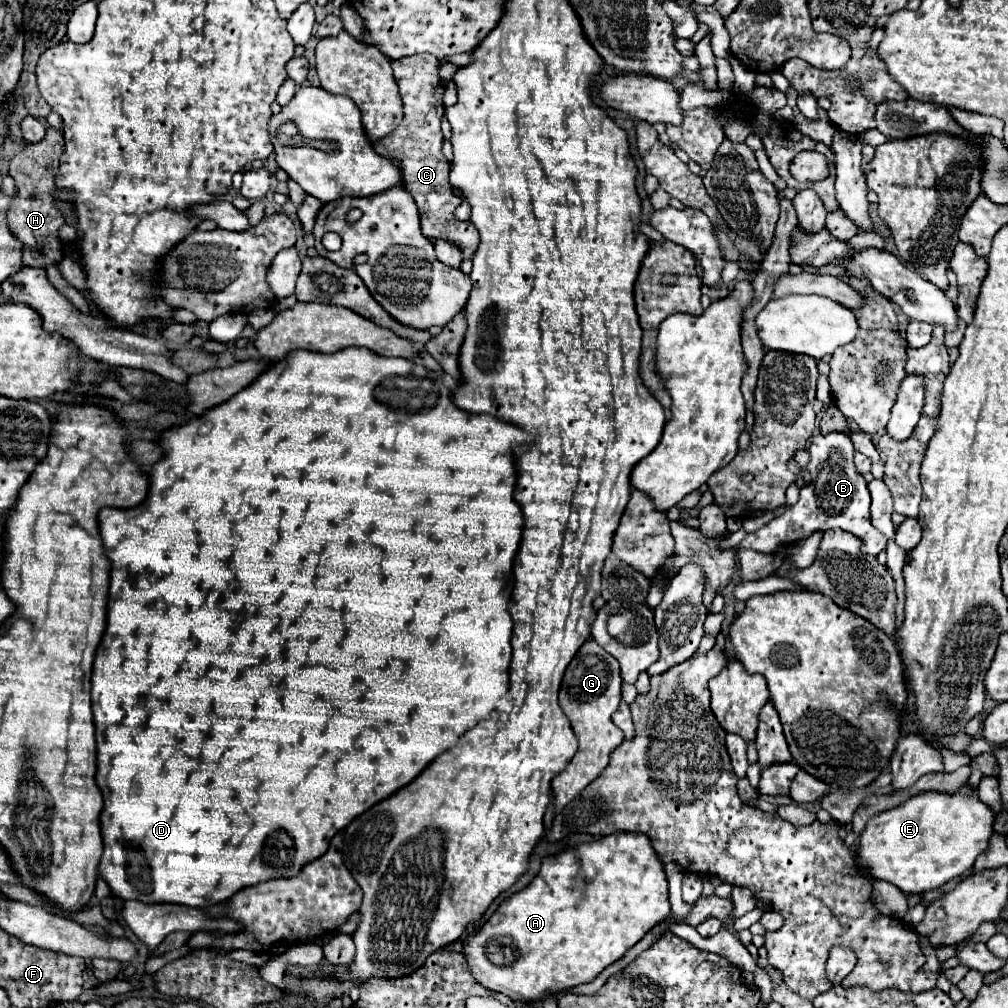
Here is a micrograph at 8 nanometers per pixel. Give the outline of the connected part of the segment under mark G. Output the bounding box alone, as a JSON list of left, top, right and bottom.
[552,638,624,812]

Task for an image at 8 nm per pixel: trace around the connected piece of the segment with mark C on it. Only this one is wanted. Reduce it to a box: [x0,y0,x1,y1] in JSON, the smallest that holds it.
[374,54,478,258]

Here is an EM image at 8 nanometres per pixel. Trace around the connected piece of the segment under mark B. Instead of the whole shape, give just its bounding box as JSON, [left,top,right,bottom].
[738,432,886,554]

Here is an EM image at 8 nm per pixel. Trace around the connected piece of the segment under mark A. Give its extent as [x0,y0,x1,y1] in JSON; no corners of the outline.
[464,832,670,1002]

